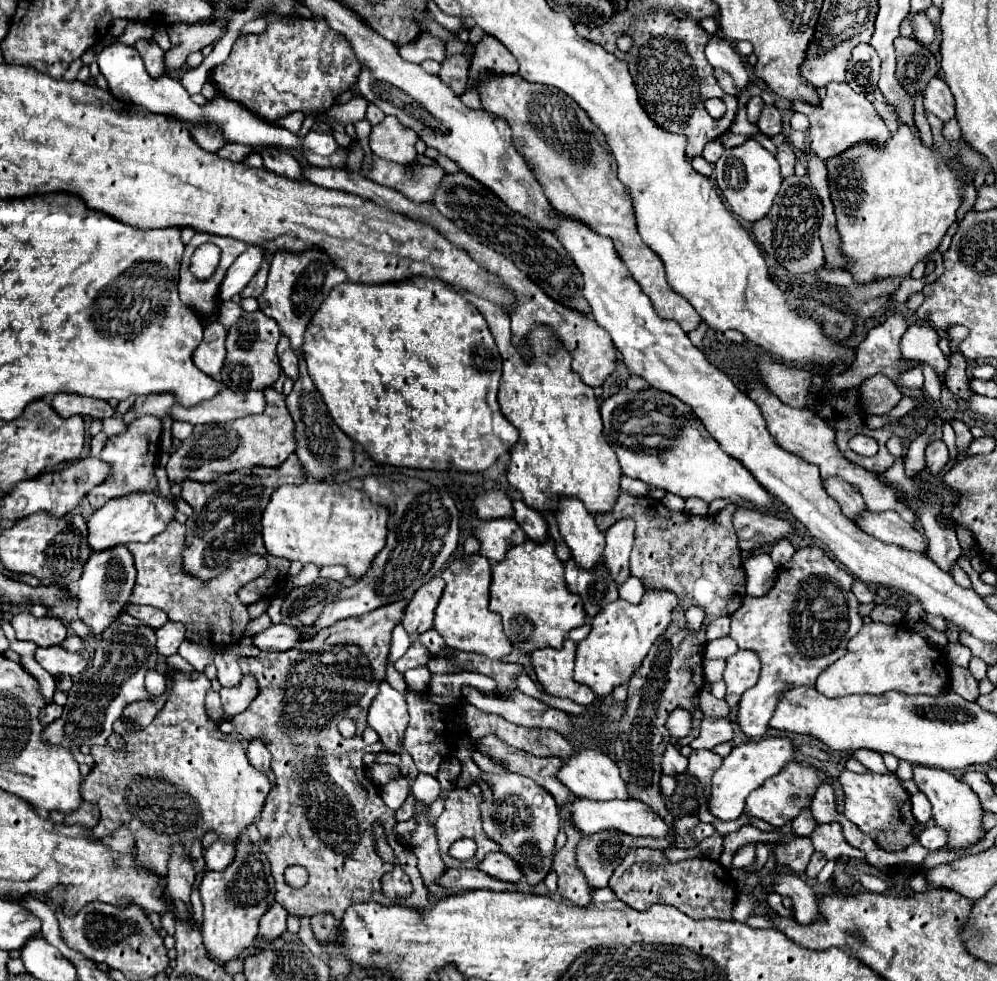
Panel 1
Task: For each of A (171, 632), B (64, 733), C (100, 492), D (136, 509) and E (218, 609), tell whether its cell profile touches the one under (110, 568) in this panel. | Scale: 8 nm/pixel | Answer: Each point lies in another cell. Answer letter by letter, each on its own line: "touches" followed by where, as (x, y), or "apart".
A: apart
B: touches (107, 627)
C: apart
D: touches (109, 547)
E: touches (135, 572)

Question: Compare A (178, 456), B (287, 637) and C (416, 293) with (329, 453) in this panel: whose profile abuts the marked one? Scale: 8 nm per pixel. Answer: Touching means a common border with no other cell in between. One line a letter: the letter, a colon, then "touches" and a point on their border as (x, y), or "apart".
A: touches (293, 425)
B: apart
C: touches (324, 400)

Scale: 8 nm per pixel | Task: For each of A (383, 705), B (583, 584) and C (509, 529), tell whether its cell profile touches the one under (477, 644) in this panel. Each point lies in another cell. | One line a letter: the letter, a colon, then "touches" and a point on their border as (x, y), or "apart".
A: apart
B: apart
C: touches (486, 557)

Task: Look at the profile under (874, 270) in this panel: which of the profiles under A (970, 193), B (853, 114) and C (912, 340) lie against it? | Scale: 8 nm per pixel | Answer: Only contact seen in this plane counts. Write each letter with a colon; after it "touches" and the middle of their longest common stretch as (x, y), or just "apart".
A: touches (962, 199)
B: touches (857, 143)
C: apart

